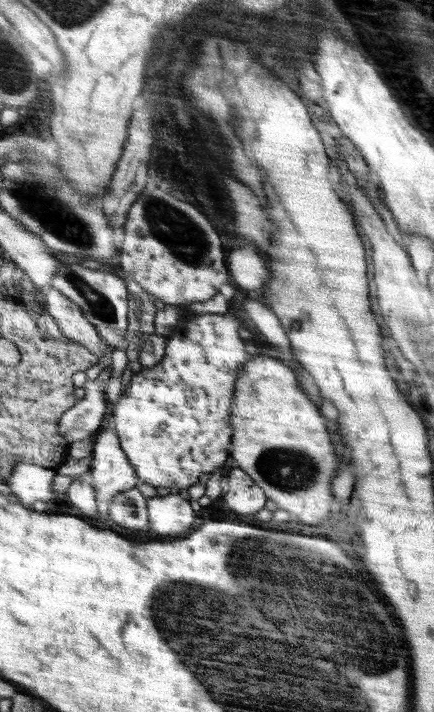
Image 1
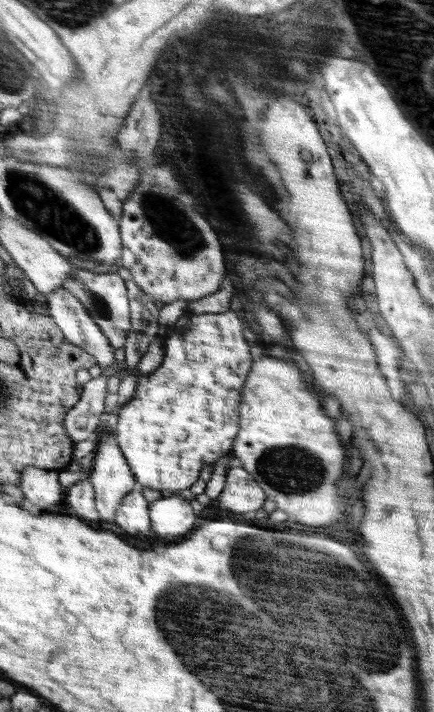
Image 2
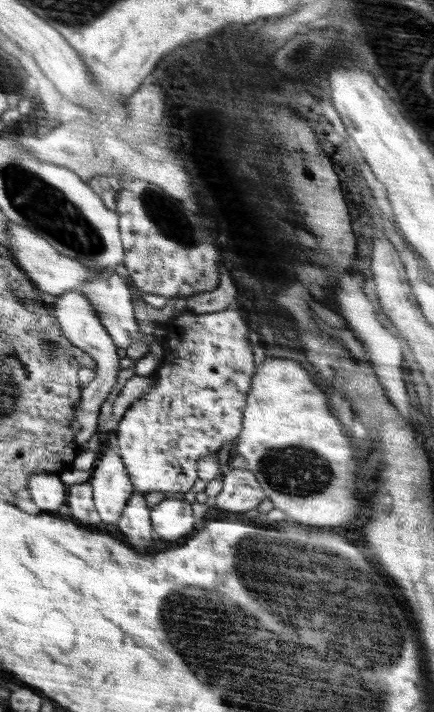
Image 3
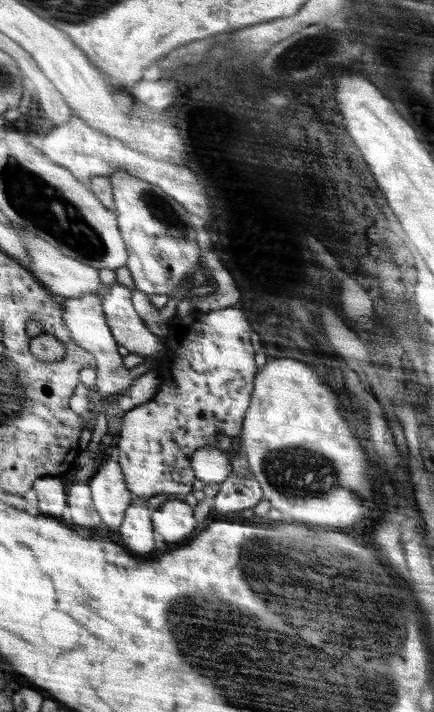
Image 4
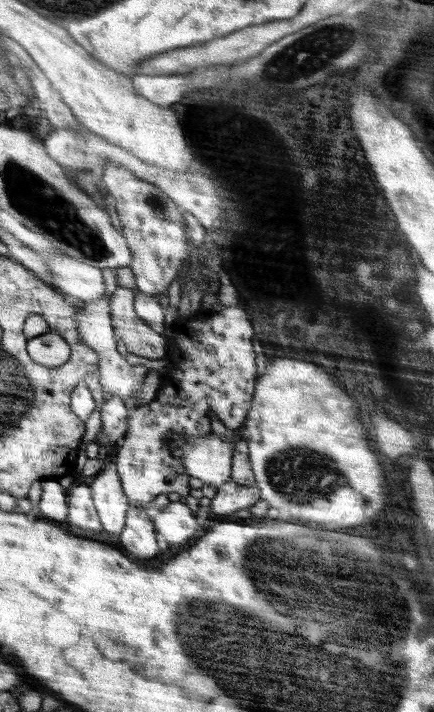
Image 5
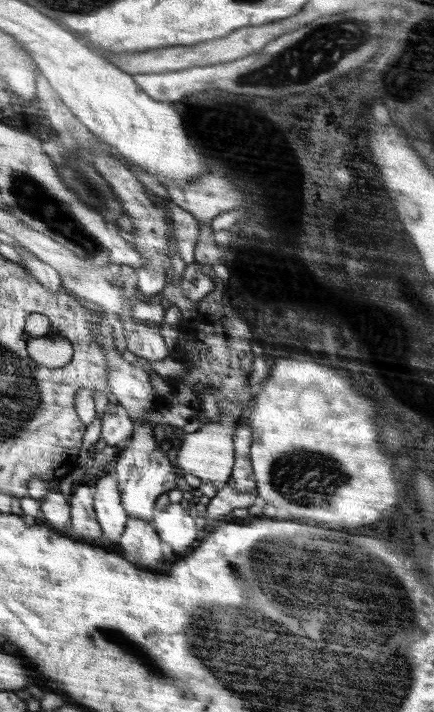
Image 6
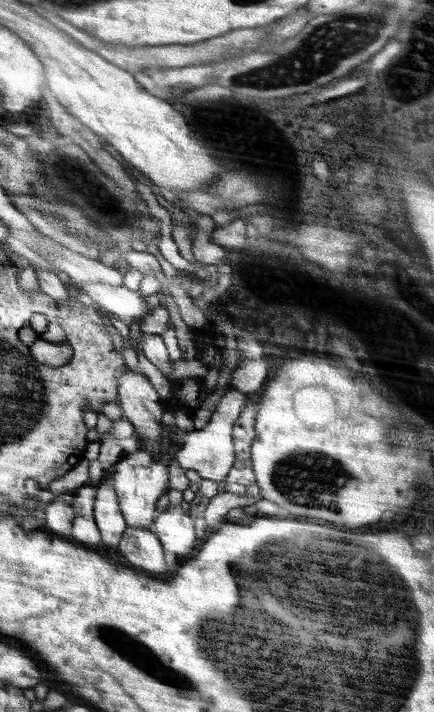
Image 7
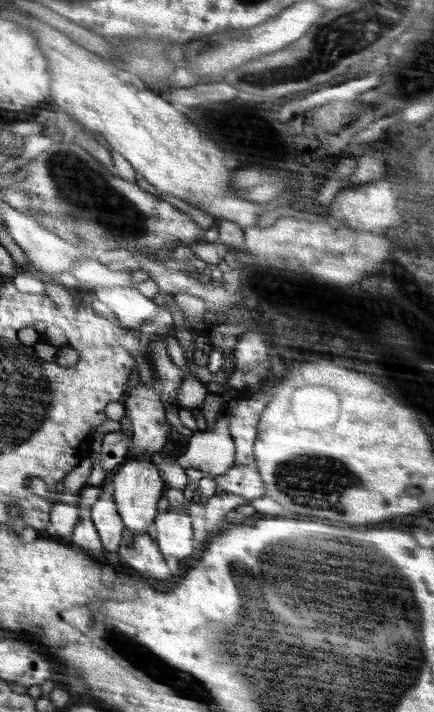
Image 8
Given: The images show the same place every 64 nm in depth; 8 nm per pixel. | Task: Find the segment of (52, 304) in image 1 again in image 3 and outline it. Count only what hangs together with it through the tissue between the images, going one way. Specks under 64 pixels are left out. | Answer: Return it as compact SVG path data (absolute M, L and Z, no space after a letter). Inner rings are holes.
M74 291L65 292L56 297L58 300L54 303L55 317L58 318L65 337L73 345L76 345L77 348L86 351L94 360L98 361L98 367L95 372L96 377L88 386L84 386L81 389L81 400L78 404L76 418L70 424L70 427L74 430L76 439L80 444L85 445L97 430L100 407L104 400L106 400L108 394L112 392L112 388L118 383L118 373L121 371L119 366L120 357L116 353L117 347L108 335L107 329L101 324L101 319L95 310L95 306L90 303L86 295L80 293L80 291Z

